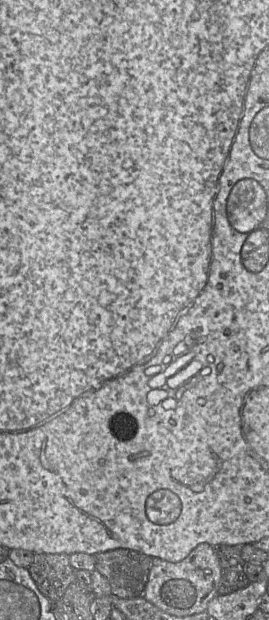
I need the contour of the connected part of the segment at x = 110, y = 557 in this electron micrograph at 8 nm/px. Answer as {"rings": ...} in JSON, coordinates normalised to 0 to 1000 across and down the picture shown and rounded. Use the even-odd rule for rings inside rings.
{"rings":[[[439,884],[353,897],[357,918],[409,940],[416,960],[480,966],[535,961],[569,900],[502,887]]]}

